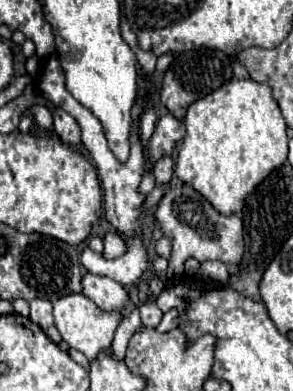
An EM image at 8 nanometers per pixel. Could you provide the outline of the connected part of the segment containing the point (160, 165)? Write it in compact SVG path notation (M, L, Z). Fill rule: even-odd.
M164 155L156 161L154 165L154 175L156 175L156 183L168 183L170 177L174 173L174 161L170 155Z

